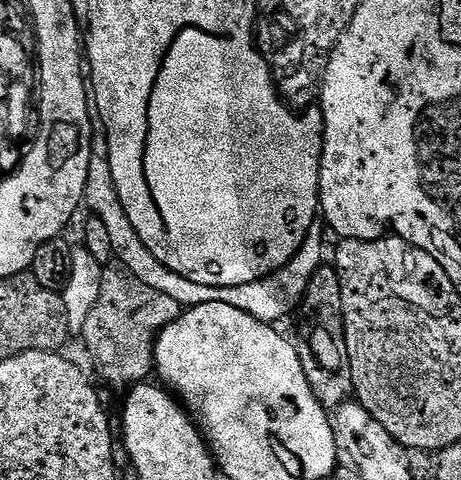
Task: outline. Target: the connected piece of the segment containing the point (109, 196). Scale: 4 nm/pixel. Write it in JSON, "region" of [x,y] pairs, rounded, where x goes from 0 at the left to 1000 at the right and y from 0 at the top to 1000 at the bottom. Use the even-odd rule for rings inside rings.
{"region":[[[204,215],[193,223],[197,242],[197,329],[193,331],[193,373],[184,381],[184,427],[197,433],[195,442],[228,465],[236,481],[236,500],[245,506],[249,525],[247,542],[256,550],[280,556],[306,590],[332,598],[338,606],[351,606],[384,623],[393,640],[434,635],[436,631],[497,631],[497,640],[514,640],[514,648],[531,648],[549,656],[549,665],[581,673],[605,673],[612,660],[623,660],[646,646],[662,606],[670,598],[670,581],[690,565],[692,554],[703,550],[701,535],[701,485],[698,467],[677,469],[666,494],[653,506],[653,515],[640,529],[599,560],[581,577],[557,581],[549,590],[531,590],[523,598],[445,598],[445,590],[419,590],[419,581],[401,581],[401,573],[384,573],[367,565],[336,533],[315,506],[306,506],[306,490],[289,481],[289,465],[280,465],[280,448],[271,448],[271,431],[262,431],[262,406],[254,406],[254,381],[245,381],[245,348],[236,348],[236,306],[232,304],[232,267],[219,256],[219,240]]]}

